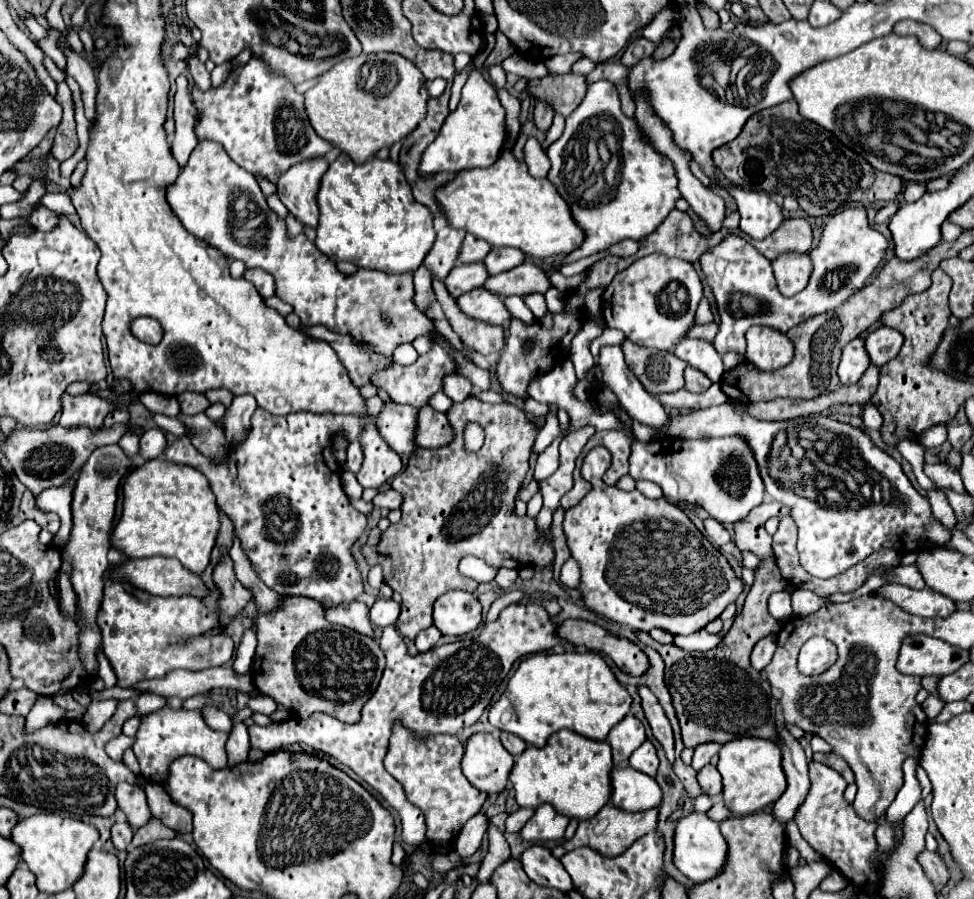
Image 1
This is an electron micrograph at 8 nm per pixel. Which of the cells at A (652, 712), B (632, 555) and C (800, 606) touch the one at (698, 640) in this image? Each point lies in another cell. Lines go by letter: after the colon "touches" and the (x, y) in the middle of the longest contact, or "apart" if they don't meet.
A: apart
B: touches (689, 634)
C: apart

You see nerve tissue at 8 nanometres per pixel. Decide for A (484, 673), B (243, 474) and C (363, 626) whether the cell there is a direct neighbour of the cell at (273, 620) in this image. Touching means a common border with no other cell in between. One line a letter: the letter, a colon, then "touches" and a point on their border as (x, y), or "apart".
A: touches (363, 705)
B: touches (306, 597)
C: touches (345, 626)

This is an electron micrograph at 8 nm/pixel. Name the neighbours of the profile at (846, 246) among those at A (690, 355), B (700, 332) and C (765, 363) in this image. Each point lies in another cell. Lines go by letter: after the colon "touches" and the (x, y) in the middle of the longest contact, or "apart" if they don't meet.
A: touches (717, 349)
B: touches (715, 333)
C: touches (760, 325)

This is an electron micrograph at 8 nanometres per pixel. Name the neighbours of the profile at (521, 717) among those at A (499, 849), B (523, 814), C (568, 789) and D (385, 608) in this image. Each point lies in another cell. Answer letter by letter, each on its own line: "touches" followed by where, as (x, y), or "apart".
A: apart
B: apart
C: touches (571, 730)
D: apart

